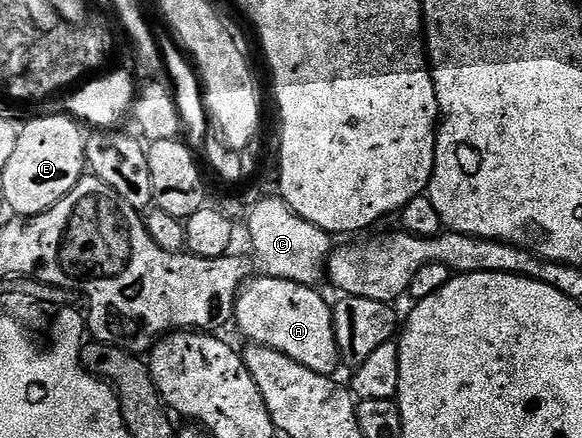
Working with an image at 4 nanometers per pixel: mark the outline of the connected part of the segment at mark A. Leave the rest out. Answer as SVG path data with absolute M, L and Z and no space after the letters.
M254 276L238 291L234 305L233 321L247 343L267 346L292 360L312 368L312 372L327 376L337 375L340 370L334 311L331 303L325 302L312 286L296 284L292 280Z

